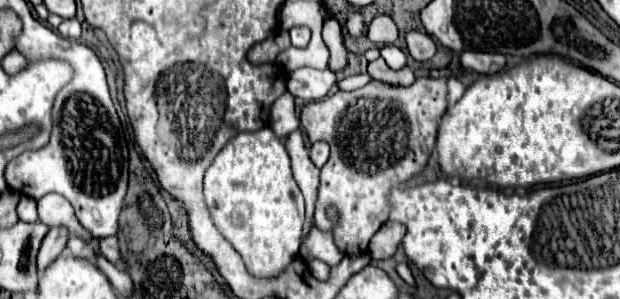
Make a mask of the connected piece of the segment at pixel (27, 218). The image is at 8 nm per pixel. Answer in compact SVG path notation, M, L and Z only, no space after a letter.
M21 196L19 200L19 206L17 206L17 214L19 214L19 220L23 222L37 222L37 202L29 196Z

